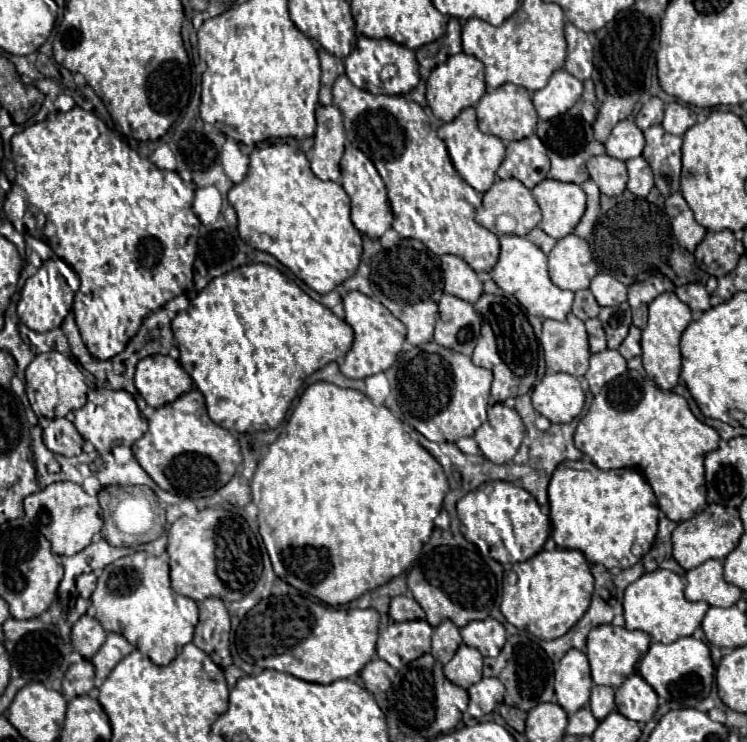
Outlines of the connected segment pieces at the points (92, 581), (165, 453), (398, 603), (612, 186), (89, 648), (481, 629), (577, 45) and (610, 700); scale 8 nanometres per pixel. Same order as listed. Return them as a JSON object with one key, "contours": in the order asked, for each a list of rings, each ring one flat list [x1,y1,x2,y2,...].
{"contours":[[[90,572,90,574,82,574,78,580,76,580,76,586,78,586,78,592,82,598,90,598,94,588,96,588,96,576]],[[196,388,182,394,178,400,156,408,148,426,148,432,132,444,132,452,146,474,170,494,192,500,212,496,234,476,242,462,240,442,208,418,204,396]],[[394,596,390,600,390,618,396,622,404,622,404,620,422,620,424,618,424,610,420,608,420,604,410,596]],[[608,154,592,156,588,160,590,178,598,184,600,192,606,196,620,196,628,182,626,164,622,160,614,160]],[[84,614,72,626,72,648,76,652,80,652,86,660,90,660,98,652,104,638,106,638,106,630,102,628,102,624,96,618,92,618,88,614]],[[494,618,474,620,466,624,460,630,460,634,462,634,462,640,468,646,476,648,482,656,498,656,506,642,506,628]],[[566,22,566,42,568,42,568,56,564,70,578,80,588,80,594,71,593,43,586,36,586,32,574,28,574,24,570,22]],[[592,686,590,690,590,708,598,720,604,720,610,712,616,710,614,688,610,686]]]}

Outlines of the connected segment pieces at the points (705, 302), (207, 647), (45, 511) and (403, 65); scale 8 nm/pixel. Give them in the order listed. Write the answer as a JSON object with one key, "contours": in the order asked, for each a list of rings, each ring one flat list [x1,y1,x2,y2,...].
{"contours":[[[686,284,676,288,676,294,682,302,690,306,692,312,706,312,710,308,710,294,702,284]],[[220,598,198,602,200,622,194,632,194,644,204,650,220,668,232,664,230,656,230,616]],[[54,482,40,492,24,498,26,518,46,536,54,554,72,556,92,542,92,536,102,528,100,504,94,496,88,496,82,486,74,482]],[[358,36,354,50,344,58,344,66,346,66,346,76,352,80,352,84,372,94,406,94,412,88,416,88,420,80,414,52,388,38,376,40,376,38]]]}

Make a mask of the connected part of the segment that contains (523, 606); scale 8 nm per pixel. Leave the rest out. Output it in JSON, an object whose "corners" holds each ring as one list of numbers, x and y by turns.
{"corners":[[542,550,526,562,518,562,504,578,500,610,518,630,528,630,542,640,564,636,588,610,594,578,580,550]]}

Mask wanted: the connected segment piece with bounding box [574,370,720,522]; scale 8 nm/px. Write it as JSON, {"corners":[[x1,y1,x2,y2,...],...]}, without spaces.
{"corners":[[626,370,622,376,610,380,600,394,594,396,590,410,586,416,578,422,574,432,574,444,576,448,590,456,592,462,600,470,612,470,612,468,632,468,640,472,648,484,652,486,658,508,674,522,690,520,694,514,702,512,706,508,706,488,704,484,704,456,718,448,720,436,714,428,700,422,688,408,688,402,674,394,674,392,662,392,654,382,646,380,642,382,642,376,636,370]]}

